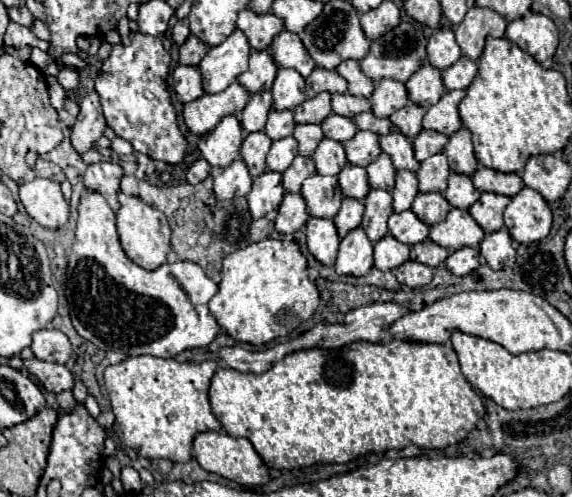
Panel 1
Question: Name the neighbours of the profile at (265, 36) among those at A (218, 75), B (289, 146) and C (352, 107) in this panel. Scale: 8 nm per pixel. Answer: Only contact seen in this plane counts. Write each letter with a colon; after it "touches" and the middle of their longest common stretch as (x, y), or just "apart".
A: touches (246, 36)
B: apart
C: apart

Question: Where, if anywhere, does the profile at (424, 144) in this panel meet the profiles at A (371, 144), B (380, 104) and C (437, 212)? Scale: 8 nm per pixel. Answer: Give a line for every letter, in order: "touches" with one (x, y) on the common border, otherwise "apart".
A: apart
B: apart
C: apart

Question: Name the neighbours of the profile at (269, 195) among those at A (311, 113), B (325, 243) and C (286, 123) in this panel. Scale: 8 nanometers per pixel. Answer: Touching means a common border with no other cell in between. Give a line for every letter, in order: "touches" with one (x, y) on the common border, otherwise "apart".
A: apart
B: apart
C: apart

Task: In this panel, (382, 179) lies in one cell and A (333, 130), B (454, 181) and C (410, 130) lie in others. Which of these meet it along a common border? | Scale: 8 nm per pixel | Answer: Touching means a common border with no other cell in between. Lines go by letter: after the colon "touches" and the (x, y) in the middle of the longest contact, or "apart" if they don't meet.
A: apart
B: apart
C: apart

